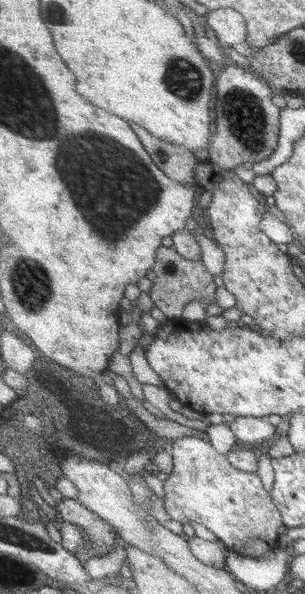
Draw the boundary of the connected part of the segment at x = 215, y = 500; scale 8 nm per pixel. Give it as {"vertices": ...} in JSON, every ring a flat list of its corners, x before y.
{"vertices":[[194,436,178,438,171,451,175,467,163,484,164,505,170,517,181,523,204,525,228,546,229,551,244,556,256,558,278,548,282,513,257,473,236,468,210,442]]}

